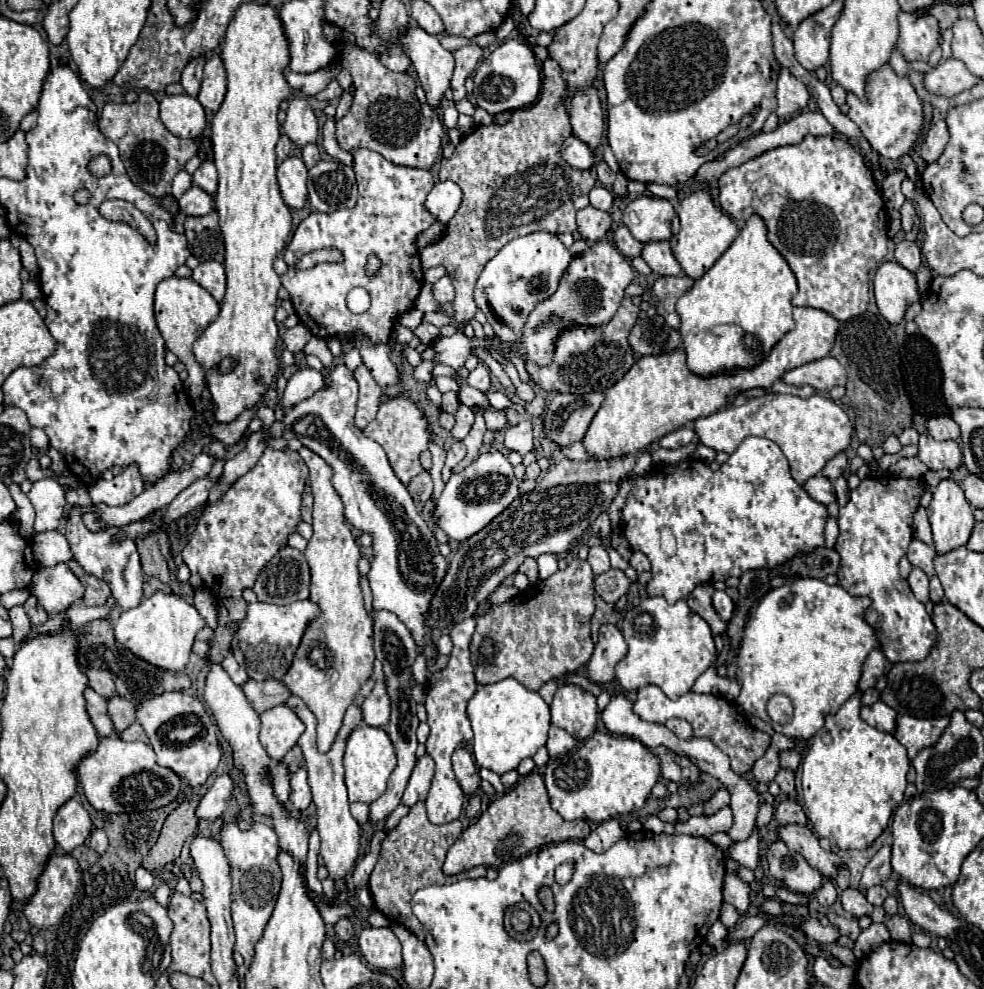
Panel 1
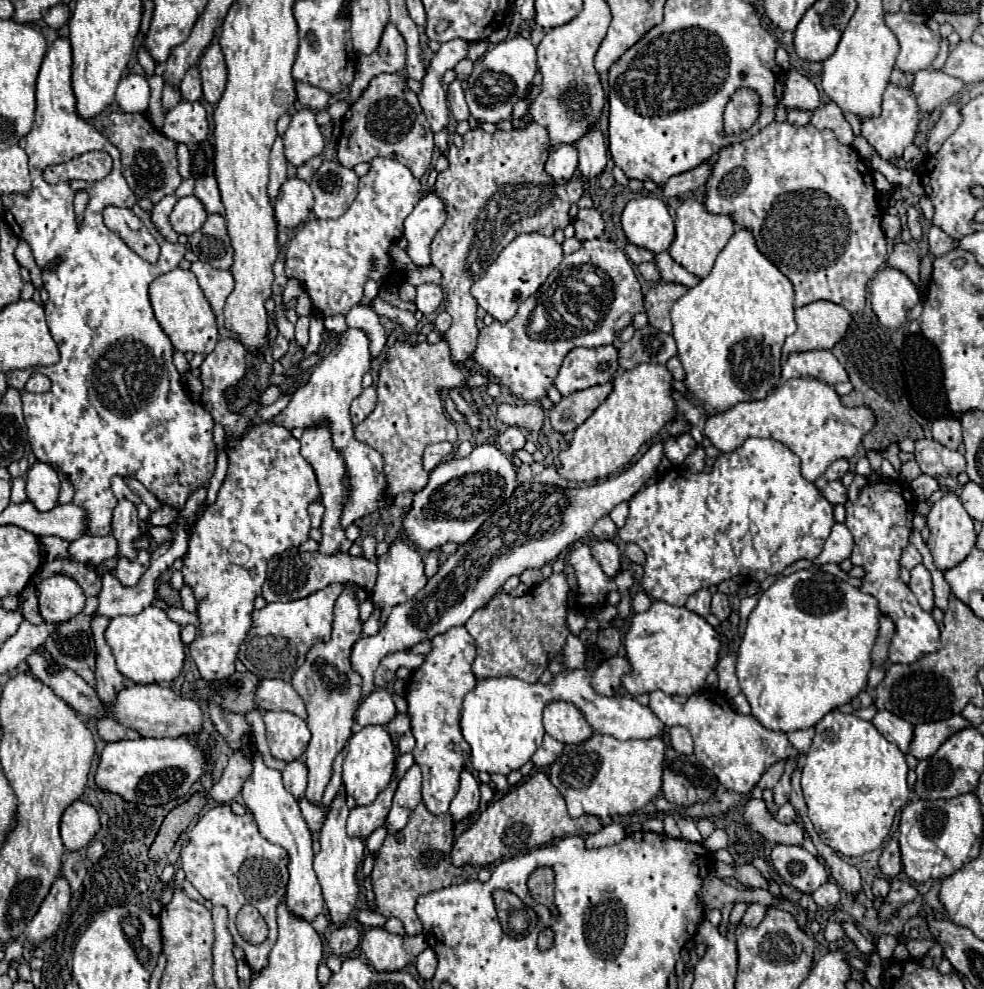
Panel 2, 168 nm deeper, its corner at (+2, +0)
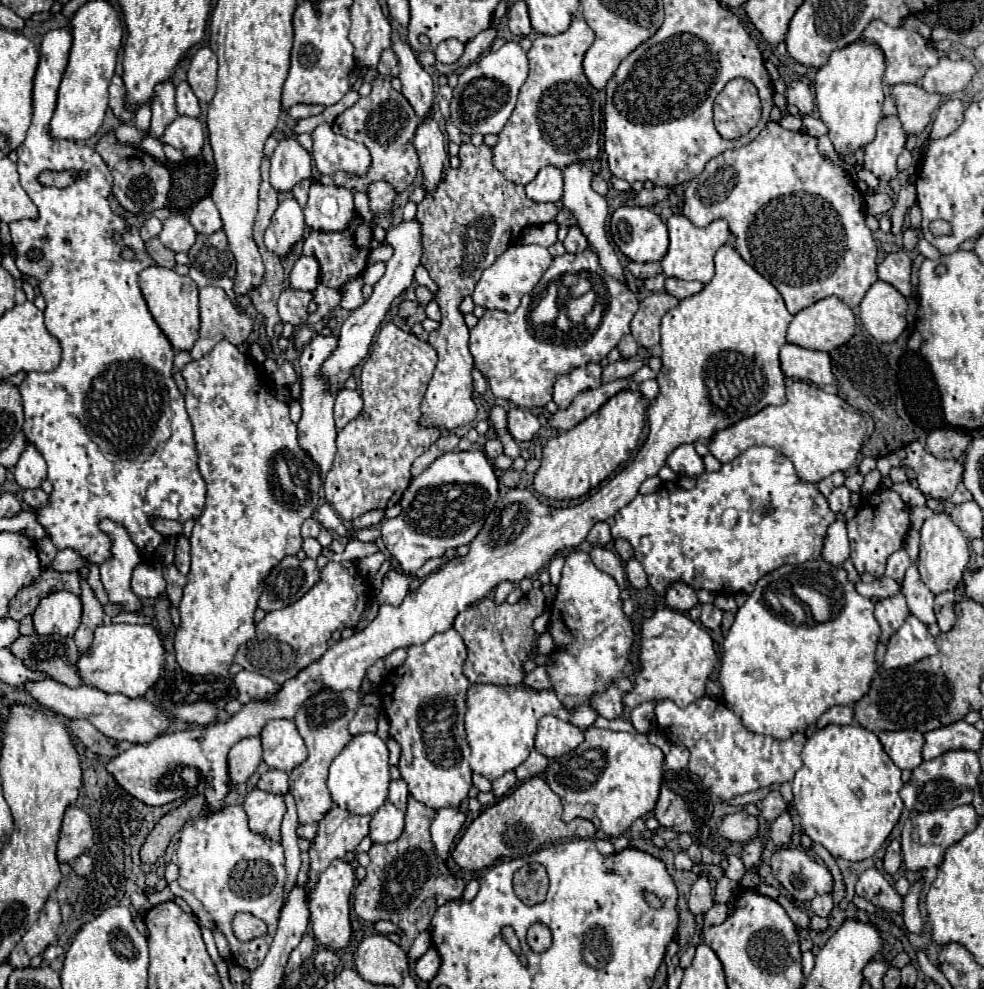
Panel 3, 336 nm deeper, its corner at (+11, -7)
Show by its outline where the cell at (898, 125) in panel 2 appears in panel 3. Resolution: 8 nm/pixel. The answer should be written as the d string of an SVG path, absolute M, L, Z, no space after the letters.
M884 116L880 122L878 122L878 132L876 132L876 138L872 142L868 142L864 146L864 166L880 180L892 180L896 178L898 170L896 170L896 158L898 154L904 150L906 146L906 132L902 128L902 122L898 116Z

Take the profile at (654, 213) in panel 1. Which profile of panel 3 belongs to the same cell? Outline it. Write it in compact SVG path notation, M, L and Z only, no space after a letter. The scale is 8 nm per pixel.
M620 206L612 214L610 232L620 252L634 262L656 262L668 250L668 230L650 208Z

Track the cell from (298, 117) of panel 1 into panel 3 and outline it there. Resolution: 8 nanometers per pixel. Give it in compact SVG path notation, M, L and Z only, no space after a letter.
M296 136L280 140L270 162L270 182L278 192L290 192L300 180L310 178L312 156L300 146Z

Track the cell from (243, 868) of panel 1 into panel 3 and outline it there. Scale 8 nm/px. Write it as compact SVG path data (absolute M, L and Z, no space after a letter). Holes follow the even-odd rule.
M228 806L220 812L200 816L182 828L176 848L176 864L180 868L178 884L192 892L212 914L216 928L230 942L234 962L254 972L270 950L278 926L278 914L284 902L286 870L282 846L252 834L248 828L248 816L244 814L242 806ZM236 912L250 912L252 916L264 920L268 932L250 942L238 942L230 926Z

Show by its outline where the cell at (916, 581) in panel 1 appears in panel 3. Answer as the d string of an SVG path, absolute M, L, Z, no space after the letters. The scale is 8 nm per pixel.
M912 564L904 576L902 582L902 592L906 596L908 602L908 610L924 624L934 624L934 612L932 612L932 604L934 604L934 594L926 588L926 584L920 580L918 568Z

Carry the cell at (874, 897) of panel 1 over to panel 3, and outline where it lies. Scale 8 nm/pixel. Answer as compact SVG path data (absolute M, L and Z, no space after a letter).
M868 868L860 876L860 880L856 882L856 894L888 912L902 912L902 898L896 894L884 874L874 868Z

